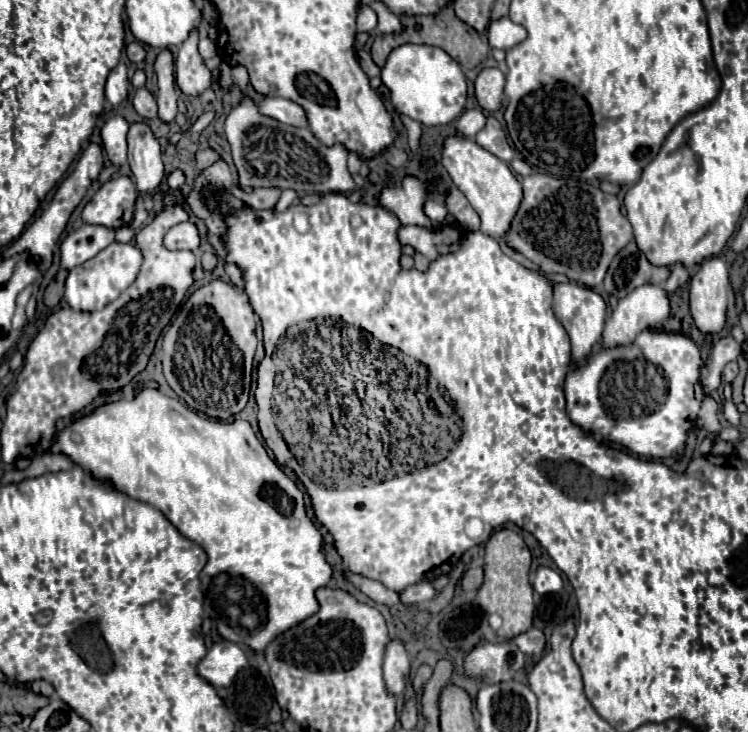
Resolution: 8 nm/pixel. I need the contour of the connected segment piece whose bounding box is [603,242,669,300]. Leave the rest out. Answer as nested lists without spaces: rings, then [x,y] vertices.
[[[629,242],[611,262],[603,288],[607,296],[625,298],[637,286],[643,284],[663,284],[669,276],[669,268],[653,266],[645,254],[637,248],[635,242]]]

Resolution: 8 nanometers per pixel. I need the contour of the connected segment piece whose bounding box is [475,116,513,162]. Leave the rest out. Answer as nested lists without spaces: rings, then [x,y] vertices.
[[[493,116],[487,118],[487,124],[485,124],[485,128],[475,136],[475,142],[477,142],[481,148],[485,148],[487,152],[495,154],[497,158],[501,158],[501,160],[505,160],[505,162],[511,162],[511,160],[513,160],[513,150],[511,150],[507,138],[505,138],[505,132],[503,132],[501,124],[499,124]]]

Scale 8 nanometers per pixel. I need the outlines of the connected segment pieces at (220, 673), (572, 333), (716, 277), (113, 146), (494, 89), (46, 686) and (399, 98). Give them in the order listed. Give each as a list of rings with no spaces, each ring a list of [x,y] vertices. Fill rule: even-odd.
[[[223,640],[213,644],[207,656],[199,662],[199,674],[211,682],[215,688],[229,686],[235,674],[247,664],[247,656],[243,648],[235,642]]]
[[[575,282],[553,284],[553,298],[555,298],[555,304],[553,304],[555,316],[565,326],[565,330],[571,338],[571,360],[581,362],[591,354],[593,344],[599,342],[599,338],[601,338],[603,322],[605,322],[605,314],[607,314],[607,304],[603,302],[603,298],[595,290],[591,290],[587,286],[579,286]]]
[[[709,258],[689,284],[689,308],[695,326],[703,334],[717,334],[727,320],[729,304],[729,272],[721,258]]]
[[[111,116],[101,128],[104,152],[115,166],[123,166],[127,162],[127,130],[129,122],[121,116]]]
[[[483,68],[475,80],[475,96],[481,108],[497,110],[501,106],[505,76],[499,68]]]
[[[35,680],[35,682],[31,684],[31,690],[33,690],[35,694],[47,696],[47,698],[53,698],[53,696],[55,696],[55,690],[53,690],[53,686],[51,686],[49,682],[45,682],[45,680]]]
[[[401,44],[387,56],[385,66],[381,68],[381,80],[391,92],[393,106],[427,126],[447,124],[455,120],[467,100],[467,82],[461,66],[441,48],[425,44]]]

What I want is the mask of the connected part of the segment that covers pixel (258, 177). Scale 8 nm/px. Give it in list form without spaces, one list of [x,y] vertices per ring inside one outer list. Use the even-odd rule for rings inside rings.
[[[233,66],[233,76],[241,88],[241,100],[231,108],[225,120],[225,136],[231,144],[233,164],[239,174],[241,188],[279,188],[309,194],[323,192],[349,192],[357,190],[347,170],[347,148],[341,144],[325,146],[309,128],[293,128],[277,122],[259,112],[259,106],[247,96],[245,86],[247,72],[241,66]]]

